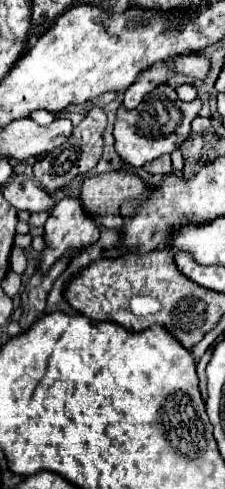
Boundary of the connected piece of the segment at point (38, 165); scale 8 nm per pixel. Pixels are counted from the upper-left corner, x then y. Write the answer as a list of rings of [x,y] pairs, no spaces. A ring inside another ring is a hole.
[[[92,107],[88,111],[88,115],[84,117],[84,121],[74,127],[72,137],[62,145],[62,151],[52,151],[44,157],[40,157],[34,163],[34,177],[40,183],[40,187],[48,193],[54,193],[56,189],[60,189],[64,183],[70,183],[76,175],[84,175],[86,171],[90,171],[92,167],[96,167],[100,155],[102,155],[102,131],[106,127],[106,115],[100,107]]]

